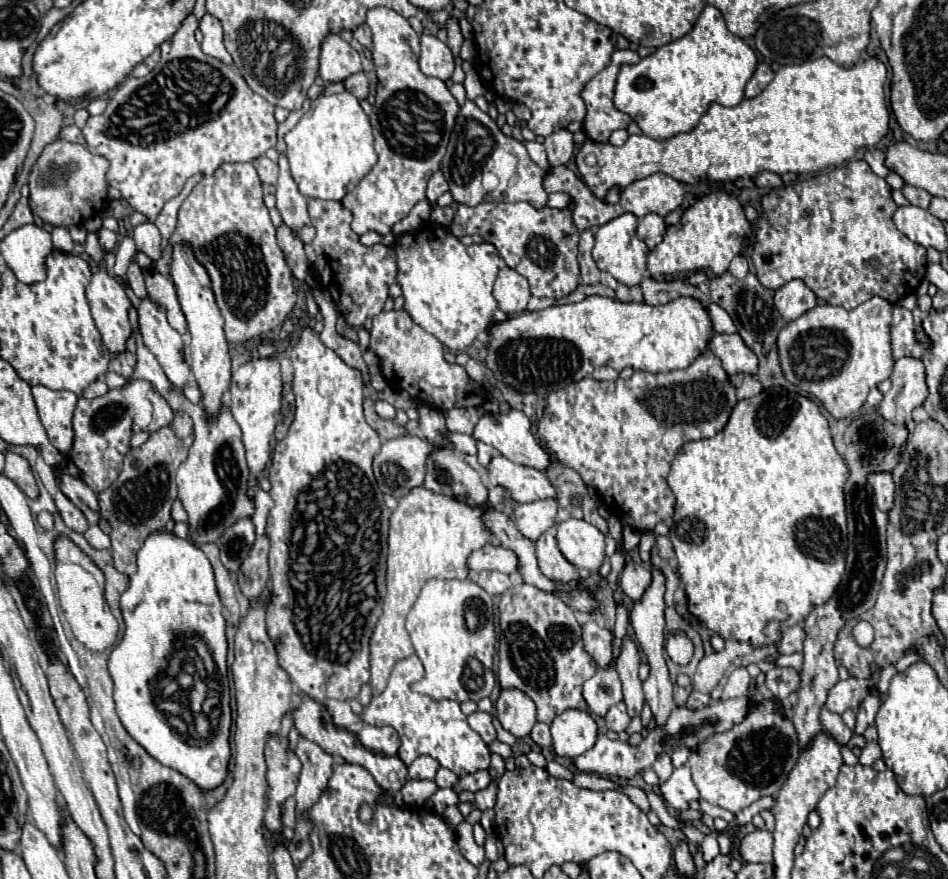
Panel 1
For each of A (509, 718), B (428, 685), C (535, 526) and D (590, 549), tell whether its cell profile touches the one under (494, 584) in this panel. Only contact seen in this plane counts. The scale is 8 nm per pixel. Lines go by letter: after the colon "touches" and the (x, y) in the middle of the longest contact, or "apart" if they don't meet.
A: apart
B: touches (482, 588)
C: apart
D: apart

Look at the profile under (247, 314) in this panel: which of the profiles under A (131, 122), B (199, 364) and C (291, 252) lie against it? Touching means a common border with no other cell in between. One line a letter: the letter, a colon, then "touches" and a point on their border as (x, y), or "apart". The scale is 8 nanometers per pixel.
A: touches (228, 162)
B: touches (208, 275)
C: touches (284, 256)

